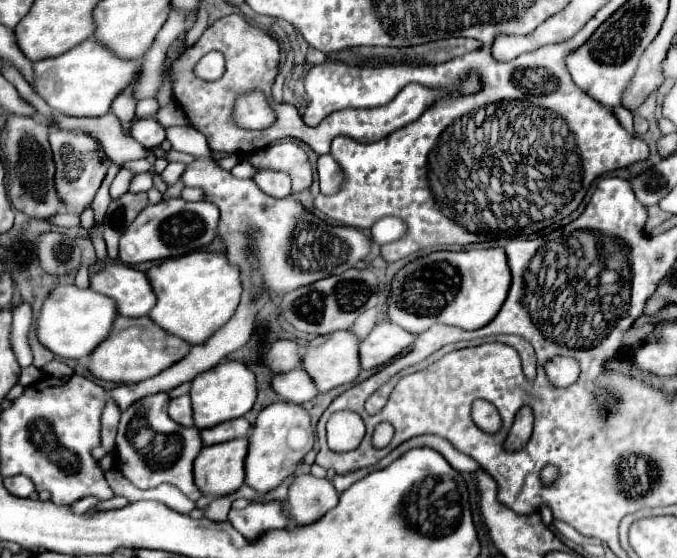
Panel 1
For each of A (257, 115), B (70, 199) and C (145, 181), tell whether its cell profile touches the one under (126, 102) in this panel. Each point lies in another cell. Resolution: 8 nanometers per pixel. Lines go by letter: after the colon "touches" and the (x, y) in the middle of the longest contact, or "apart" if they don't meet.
A: apart
B: apart
C: apart

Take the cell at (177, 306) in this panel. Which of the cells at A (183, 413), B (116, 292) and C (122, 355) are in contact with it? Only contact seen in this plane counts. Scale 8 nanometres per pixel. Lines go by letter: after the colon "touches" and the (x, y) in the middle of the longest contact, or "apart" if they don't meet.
A: apart
B: touches (152, 292)
C: touches (169, 332)

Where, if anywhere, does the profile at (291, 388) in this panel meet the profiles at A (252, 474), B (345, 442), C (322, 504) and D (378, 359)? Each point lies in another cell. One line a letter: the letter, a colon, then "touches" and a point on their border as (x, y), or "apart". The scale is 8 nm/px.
A: touches (290, 403)
B: apart
C: apart
D: apart

